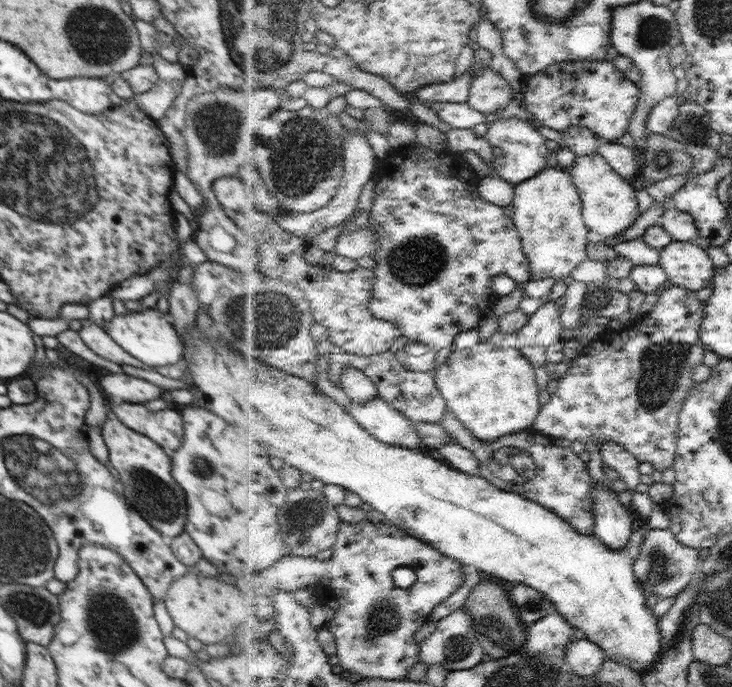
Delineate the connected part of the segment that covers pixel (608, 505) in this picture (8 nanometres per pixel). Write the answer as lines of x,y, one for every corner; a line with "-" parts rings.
594,481
594,509
596,535
610,548
625,549
634,532
634,518
627,506
620,502
620,496
608,486

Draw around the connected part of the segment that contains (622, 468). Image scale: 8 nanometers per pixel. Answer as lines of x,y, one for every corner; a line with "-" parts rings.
608,440
601,446
601,454
605,466
615,469
626,481
630,492
636,491
642,484
642,472
640,472
640,460
628,451
626,446
618,444
616,440

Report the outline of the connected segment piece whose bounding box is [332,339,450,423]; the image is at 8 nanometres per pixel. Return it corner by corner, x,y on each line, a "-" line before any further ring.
403,339
401,344
398,344
396,348
392,348
384,354
374,356
360,356
356,353
344,353
342,350
334,350
334,356
332,356
334,378
339,379
341,384
345,368
347,366
355,366
363,370
366,374
369,374
370,378
374,379
374,382
379,388
380,396
386,399
391,405
405,412
412,421
442,423
446,412
450,408
446,397
443,395
437,383
436,372
418,372
404,366
400,362
397,352
405,345
406,343

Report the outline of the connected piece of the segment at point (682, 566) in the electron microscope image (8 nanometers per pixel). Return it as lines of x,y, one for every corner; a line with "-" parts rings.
652,529
645,536
643,551
635,570
639,574
640,581
646,591
656,594
659,599
678,597
695,580
700,567
700,551
698,548
690,548
676,536
671,529

